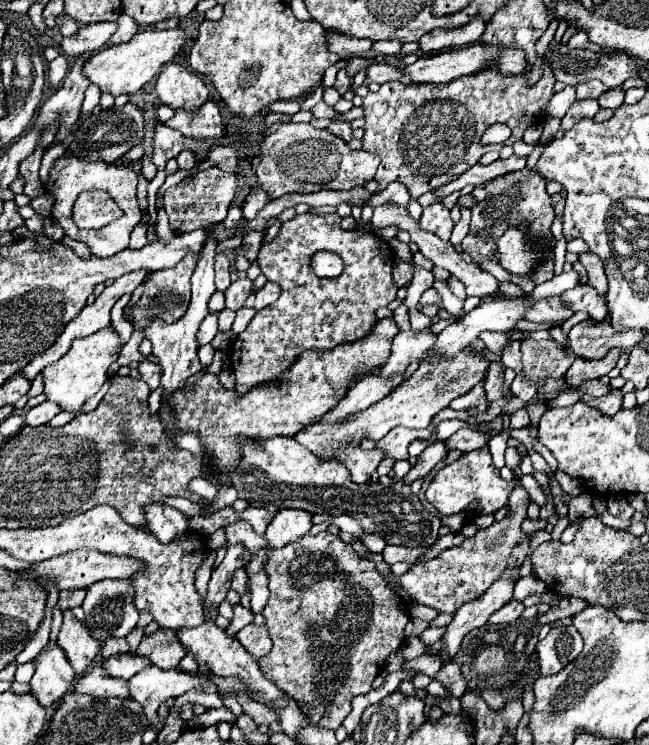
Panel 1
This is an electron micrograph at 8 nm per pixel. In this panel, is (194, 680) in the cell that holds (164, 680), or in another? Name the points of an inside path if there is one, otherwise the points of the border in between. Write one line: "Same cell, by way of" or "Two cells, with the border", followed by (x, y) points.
Same cell, by way of (179, 681)

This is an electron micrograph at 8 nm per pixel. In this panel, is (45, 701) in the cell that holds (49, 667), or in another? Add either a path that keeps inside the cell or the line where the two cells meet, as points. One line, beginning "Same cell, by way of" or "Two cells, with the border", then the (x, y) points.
Same cell, by way of (44, 698)

